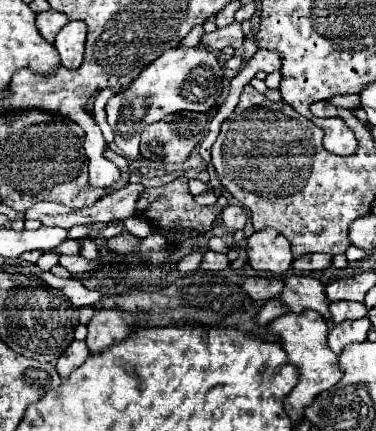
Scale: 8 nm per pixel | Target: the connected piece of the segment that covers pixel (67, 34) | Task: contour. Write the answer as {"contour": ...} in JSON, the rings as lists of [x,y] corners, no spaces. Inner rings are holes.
{"contour":[[[69,21],[55,39],[55,49],[61,55],[61,63],[69,69],[77,69],[83,61],[83,45],[85,45],[85,25],[83,21]]]}

